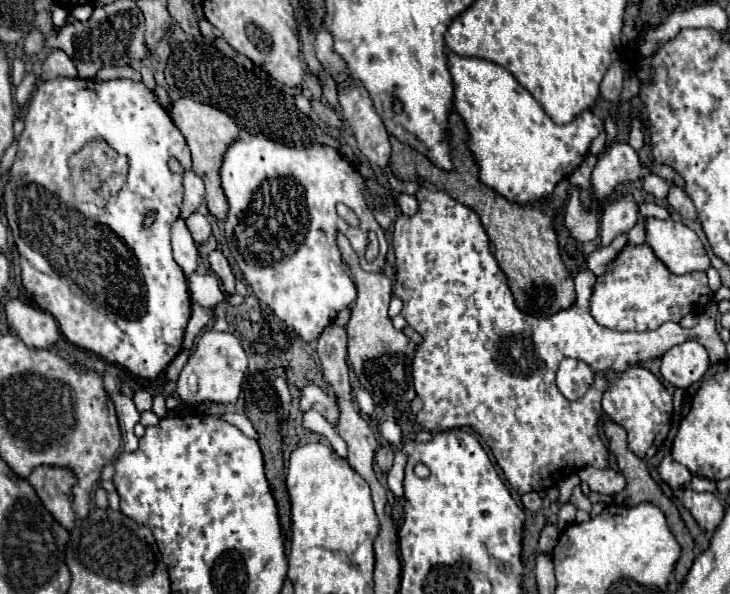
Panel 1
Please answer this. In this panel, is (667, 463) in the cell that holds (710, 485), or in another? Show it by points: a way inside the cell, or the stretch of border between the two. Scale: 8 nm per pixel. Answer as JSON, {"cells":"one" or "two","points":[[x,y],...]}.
{"cells":"two","points":[[680,492],[681,487],[684,486],[684,484],[687,484],[692,479],[693,475]]}

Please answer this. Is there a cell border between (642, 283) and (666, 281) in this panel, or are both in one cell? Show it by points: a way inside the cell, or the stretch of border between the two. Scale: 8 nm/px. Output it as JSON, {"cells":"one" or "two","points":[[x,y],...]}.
{"cells":"one","points":[[652,282]]}

